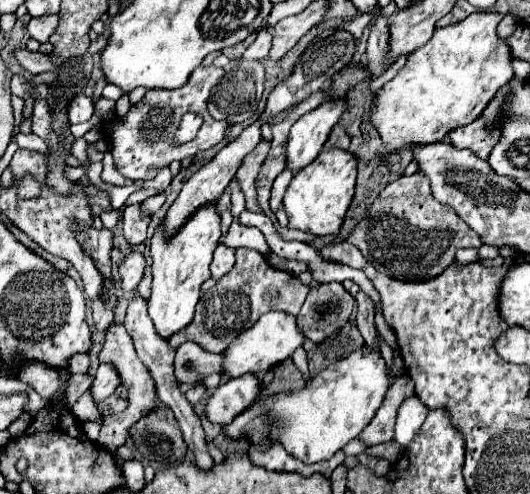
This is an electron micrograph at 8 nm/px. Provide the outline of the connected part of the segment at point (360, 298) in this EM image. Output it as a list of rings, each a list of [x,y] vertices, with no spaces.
[[[344,281],[342,285],[344,285],[344,289],[356,299],[356,305],[358,305],[356,325],[358,325],[358,329],[360,329],[366,345],[368,345],[370,349],[380,351],[378,335],[376,335],[376,327],[374,327],[374,305],[372,305],[370,297],[368,297],[360,287],[356,287],[352,281]]]

